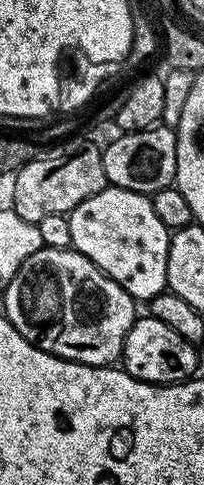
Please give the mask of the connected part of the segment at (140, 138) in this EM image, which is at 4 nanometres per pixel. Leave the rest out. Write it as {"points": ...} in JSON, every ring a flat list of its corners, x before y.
{"points":[[164,123,138,133,121,133,102,148,103,171,114,189,152,195,168,189,177,180,177,130]]}

